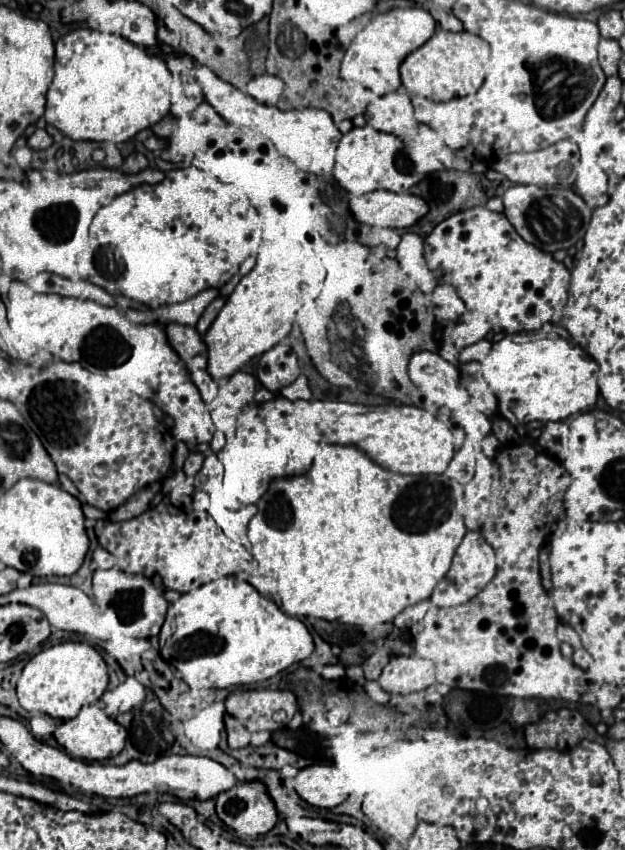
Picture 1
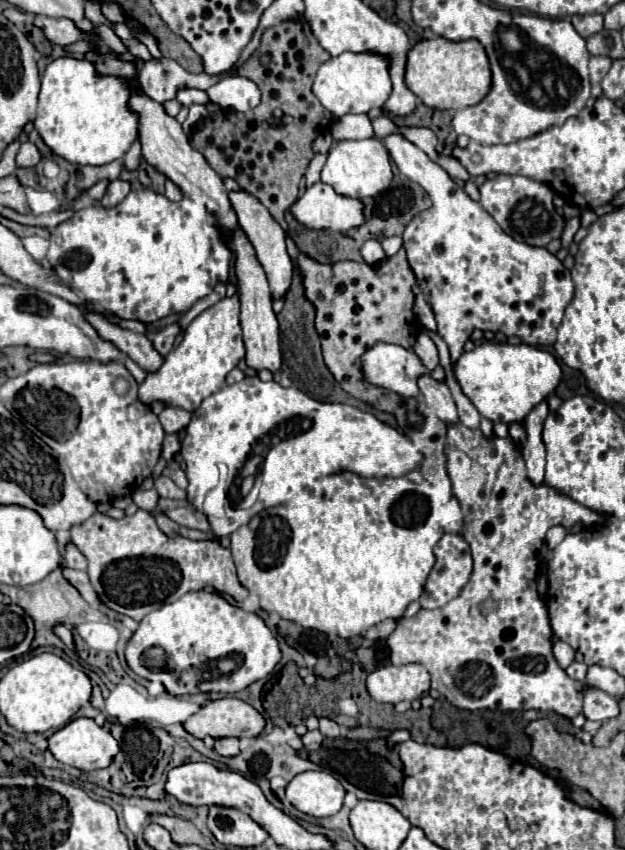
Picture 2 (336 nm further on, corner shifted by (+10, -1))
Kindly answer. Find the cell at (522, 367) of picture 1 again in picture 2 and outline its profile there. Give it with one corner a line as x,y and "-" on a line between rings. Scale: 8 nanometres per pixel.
483,341
473,351
465,351
453,365
455,379
477,411
493,423
523,423
535,405
549,399
561,383
563,371
557,359
543,349
519,343

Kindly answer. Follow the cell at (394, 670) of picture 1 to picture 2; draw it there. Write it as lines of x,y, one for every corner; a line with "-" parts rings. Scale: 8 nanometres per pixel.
407,663
407,665
385,665
379,667
377,671
373,671
367,677
367,691
369,695
377,701
377,703
399,703
399,701
413,701
417,699
421,693
429,691
429,673
423,665
419,663

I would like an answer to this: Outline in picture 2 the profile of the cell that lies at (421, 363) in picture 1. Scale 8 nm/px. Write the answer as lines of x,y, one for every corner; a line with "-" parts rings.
377,343
363,355
363,373
373,385
381,385
403,397
417,397
417,381
427,373
427,367
411,349

